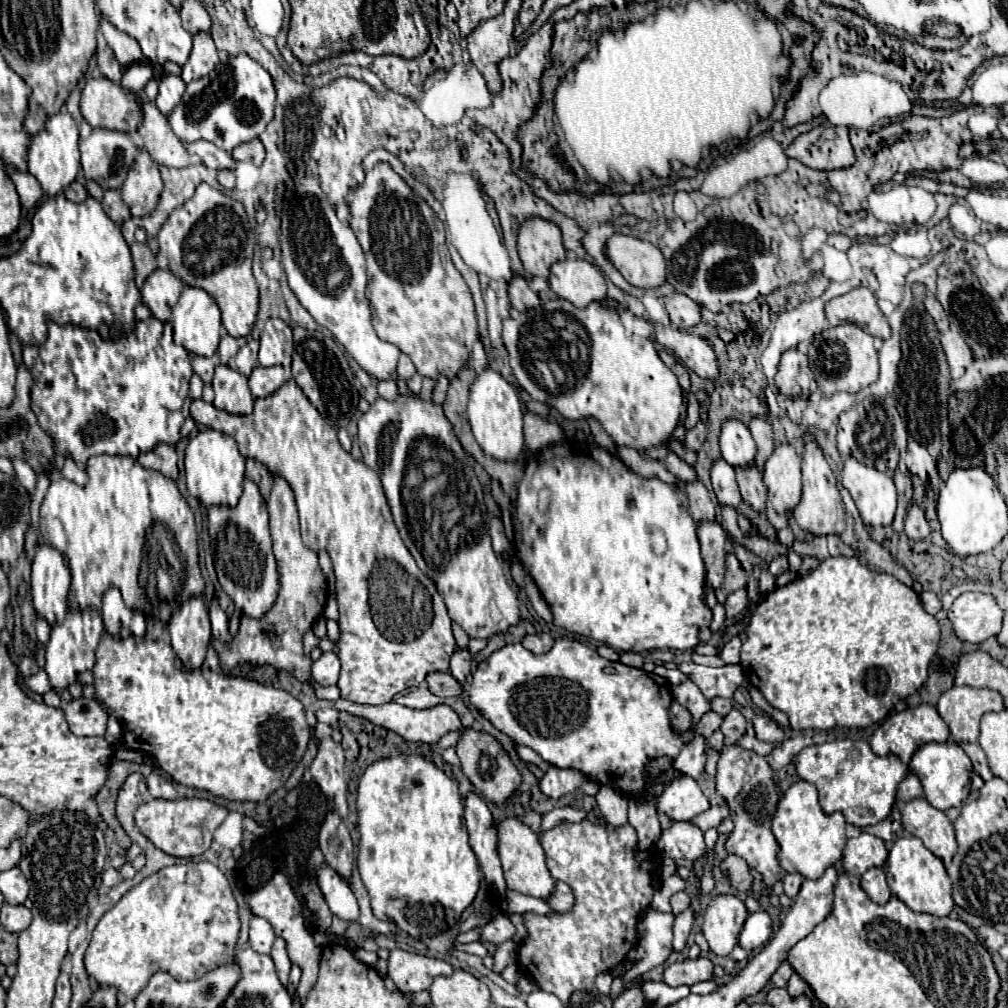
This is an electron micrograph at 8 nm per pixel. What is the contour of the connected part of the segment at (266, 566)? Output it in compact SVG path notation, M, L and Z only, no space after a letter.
M243 482L243 494L235 508L223 510L223 524L217 526L217 560L215 570L219 584L229 594L229 598L251 618L261 618L275 602L279 590L279 574L275 566L275 556L271 552L269 536L269 514L255 482Z

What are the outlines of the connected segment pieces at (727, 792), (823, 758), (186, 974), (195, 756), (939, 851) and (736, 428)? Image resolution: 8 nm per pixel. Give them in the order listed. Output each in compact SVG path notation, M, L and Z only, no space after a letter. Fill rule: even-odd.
M735 744L721 750L715 778L717 778L717 792L729 804L731 820L735 824L731 836L725 842L725 850L745 858L745 862L763 876L765 894L771 894L773 884L783 878L783 870L777 860L779 844L771 832L771 820L781 796L779 786L775 786L775 778L777 778L775 770L767 764L763 756L757 756L753 750L745 750ZM753 788L761 788L761 796L757 800L749 800Z
M835 740L819 746L805 748L795 758L797 774L801 780L813 784L819 790L819 804L825 814L841 812L849 824L871 826L885 820L895 804L895 794L899 782L909 774L907 764L903 764L893 754L875 756L871 746L863 740Z
M187 862L177 866L165 866L159 872L145 878L135 890L129 890L111 910L103 914L93 930L93 938L85 952L85 970L99 988L115 986L117 1004L133 1002L135 996L147 986L149 978L165 970L175 980L197 980L209 970L233 960L233 950L239 938L237 902L231 894L225 874L213 862Z
M103 634L93 666L97 698L107 704L119 720L123 720L123 738L131 750L147 754L157 760L163 772L197 790L207 790L225 800L265 802L277 788L281 788L293 768L301 762L311 732L305 720L303 704L285 690L259 684L245 678L227 678L225 674L203 676L197 672L183 672L173 666L175 652L163 640L113 640Z
M915 798L905 804L901 810L903 828L917 836L927 850L931 850L943 862L951 862L957 852L957 840L953 832L953 824L945 816L945 812L933 808L925 798Z
M725 422L721 430L721 454L727 464L733 468L751 468L755 466L755 454L757 446L749 432L749 428L743 422Z

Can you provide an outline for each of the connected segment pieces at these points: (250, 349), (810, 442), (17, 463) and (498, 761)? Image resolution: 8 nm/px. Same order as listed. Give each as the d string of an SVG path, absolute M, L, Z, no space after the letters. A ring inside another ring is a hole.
M249 340L249 342L247 342L245 346L241 346L239 352L235 354L235 366L237 366L237 370L239 370L243 376L249 376L249 374L253 372L253 368L259 366L255 354L257 354L257 342L255 342L255 340Z
M811 434L803 436L803 448L801 448L801 458L803 458L803 496L801 502L795 506L793 516L797 524L815 536L829 536L829 534L841 534L845 530L845 506L835 482L835 476L831 472L831 466L827 464L821 448L815 444Z
M15 458L15 460L13 460L13 466L15 466L15 476L17 476L17 480L21 482L21 486L23 486L29 494L33 494L33 490L35 490L35 486L37 486L37 474L35 474L35 470L33 470L23 458Z
M465 728L463 738L457 744L457 756L461 758L463 774L471 780L471 784L475 786L475 792L479 792L485 800L489 800L497 806L501 806L505 800L509 800L521 784L521 774L519 774L517 766L513 764L509 754L491 734Z

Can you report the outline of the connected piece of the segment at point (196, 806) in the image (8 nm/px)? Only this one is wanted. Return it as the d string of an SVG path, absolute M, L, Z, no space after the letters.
M177 798L177 800L151 800L139 806L135 814L135 824L139 830L163 852L179 858L191 858L203 854L213 840L213 832L227 818L229 810L199 798Z

